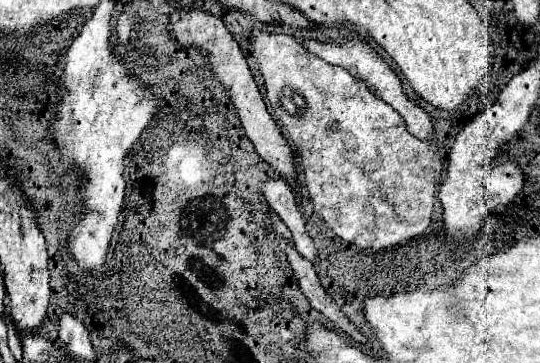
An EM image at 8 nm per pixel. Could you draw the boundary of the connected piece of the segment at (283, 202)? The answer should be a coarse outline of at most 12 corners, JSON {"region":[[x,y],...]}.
{"region":[[282,178],[264,180],[268,206],[290,228],[298,252],[318,264],[294,192]]}

